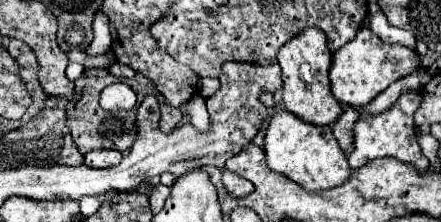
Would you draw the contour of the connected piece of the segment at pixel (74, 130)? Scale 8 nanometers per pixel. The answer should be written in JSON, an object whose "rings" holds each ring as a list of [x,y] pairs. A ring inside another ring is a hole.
{"rings":[[[87,68],[83,72],[83,76],[79,80],[75,80],[75,96],[73,100],[67,104],[67,126],[71,130],[71,138],[77,144],[81,154],[87,154],[91,150],[97,148],[113,148],[113,150],[129,150],[133,146],[133,136],[137,136],[137,110],[127,110],[127,112],[107,112],[103,108],[99,108],[99,94],[105,86],[115,84],[115,82],[123,82],[127,86],[131,86],[137,92],[137,104],[141,104],[141,100],[145,96],[155,96],[155,86],[145,78],[145,76],[135,76],[135,78],[117,78],[113,74],[109,74],[105,68]]]}

